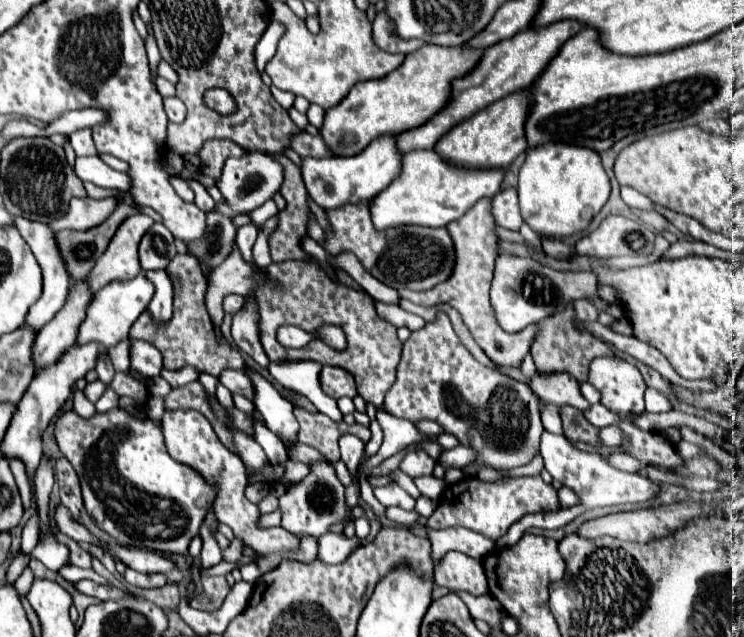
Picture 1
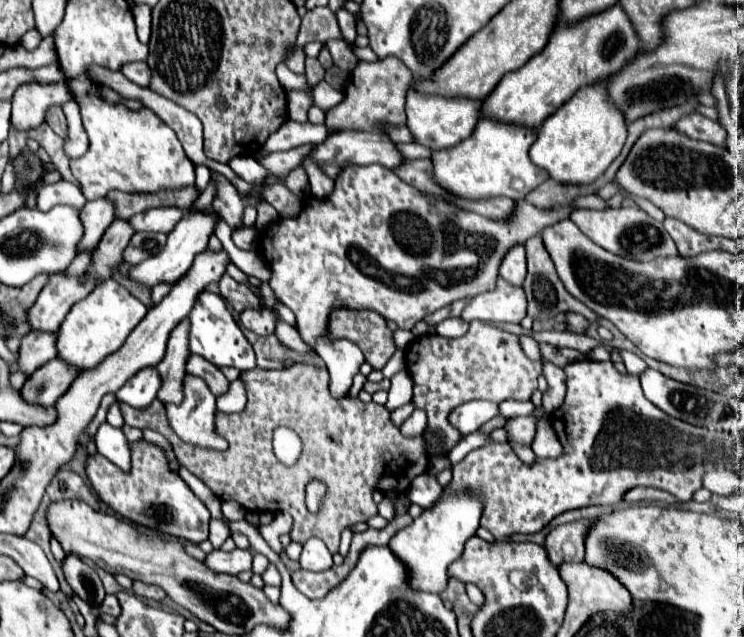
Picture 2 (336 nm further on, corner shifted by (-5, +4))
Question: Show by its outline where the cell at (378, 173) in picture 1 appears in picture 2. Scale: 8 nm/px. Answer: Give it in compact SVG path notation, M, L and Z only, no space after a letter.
M415 88L407 90L407 128L413 132L415 142L423 144L431 150L451 148L459 144L459 140L465 140L475 130L475 124L481 120L479 108L483 106L483 100L471 100L471 98L445 98L445 96L433 96L433 94L421 94Z

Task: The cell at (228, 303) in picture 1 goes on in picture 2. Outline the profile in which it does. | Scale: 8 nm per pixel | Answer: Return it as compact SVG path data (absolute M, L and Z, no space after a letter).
M245 310L241 312L241 324L259 336L269 336L275 334L277 316L269 310Z

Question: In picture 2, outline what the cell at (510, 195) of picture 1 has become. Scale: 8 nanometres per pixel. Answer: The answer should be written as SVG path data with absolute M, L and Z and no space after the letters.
M523 246L511 248L507 252L507 256L503 258L499 272L501 272L503 280L507 280L509 284L521 286L523 280L525 280L525 272L527 272L527 266L525 266L525 248Z

